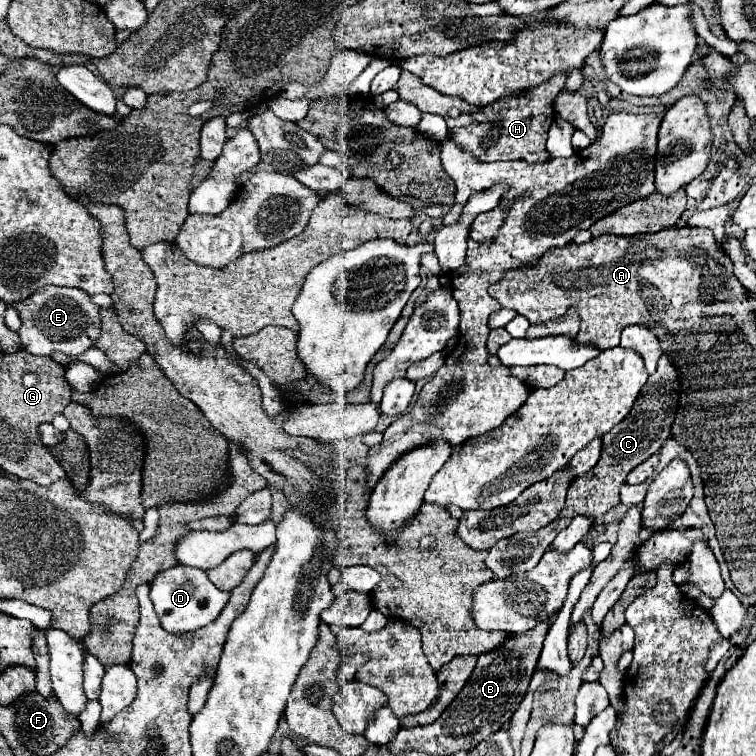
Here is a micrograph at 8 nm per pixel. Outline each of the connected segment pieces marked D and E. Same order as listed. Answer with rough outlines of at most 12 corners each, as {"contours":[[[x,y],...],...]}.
{"contours":[[[202,569],[154,577],[150,599],[166,631],[212,623],[230,593]],[[72,287],[22,303],[32,355],[80,355],[100,337],[100,311]]]}

